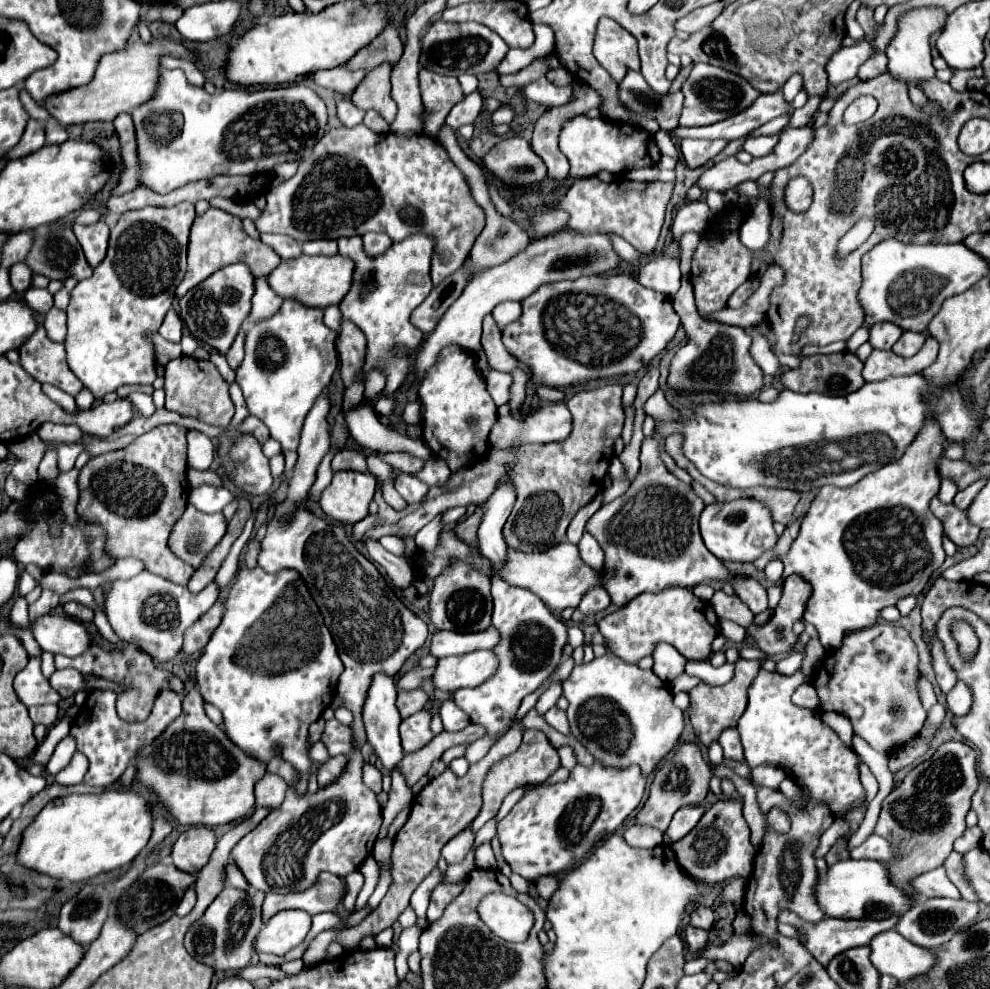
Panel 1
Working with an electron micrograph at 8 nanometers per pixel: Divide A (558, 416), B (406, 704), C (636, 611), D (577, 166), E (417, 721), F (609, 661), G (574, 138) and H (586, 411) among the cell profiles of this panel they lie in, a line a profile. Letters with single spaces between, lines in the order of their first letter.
A
B
C
D G
E
F
H

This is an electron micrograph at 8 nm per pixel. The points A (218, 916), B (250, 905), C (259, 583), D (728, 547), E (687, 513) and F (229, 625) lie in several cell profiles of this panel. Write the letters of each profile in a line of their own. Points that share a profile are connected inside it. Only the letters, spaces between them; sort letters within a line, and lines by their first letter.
A B
C F
D
E

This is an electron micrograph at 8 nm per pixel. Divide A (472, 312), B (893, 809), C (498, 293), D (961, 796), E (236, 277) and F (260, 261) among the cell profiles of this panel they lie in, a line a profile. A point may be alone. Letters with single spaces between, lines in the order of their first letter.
A C
B D
E
F

